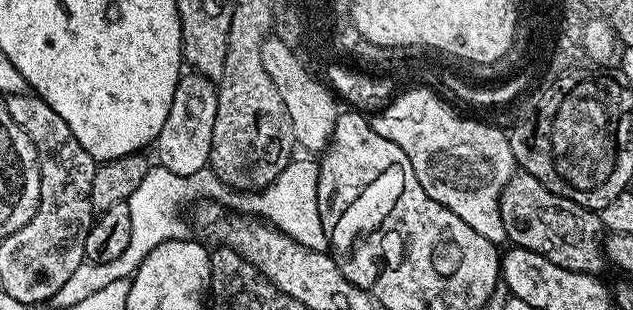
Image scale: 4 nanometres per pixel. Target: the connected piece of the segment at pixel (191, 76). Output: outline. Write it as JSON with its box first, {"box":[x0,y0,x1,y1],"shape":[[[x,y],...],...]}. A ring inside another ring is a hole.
{"box":[156,71,218,175],"shape":[[[193,71],[179,76],[176,95],[172,95],[172,107],[168,111],[168,119],[164,119],[164,127],[156,142],[156,150],[158,149],[157,164],[161,168],[176,171],[176,175],[196,175],[196,171],[209,166],[210,152],[212,151],[212,127],[216,123],[217,106],[218,91],[215,82]]]}

